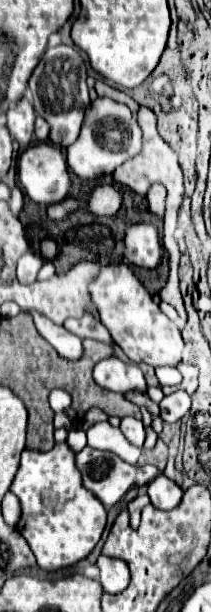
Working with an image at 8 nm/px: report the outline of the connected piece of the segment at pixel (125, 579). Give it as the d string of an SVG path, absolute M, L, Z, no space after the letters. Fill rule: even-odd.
M103 555L97 559L99 567L99 583L105 593L119 593L129 583L129 571L127 565L121 559L103 559Z

